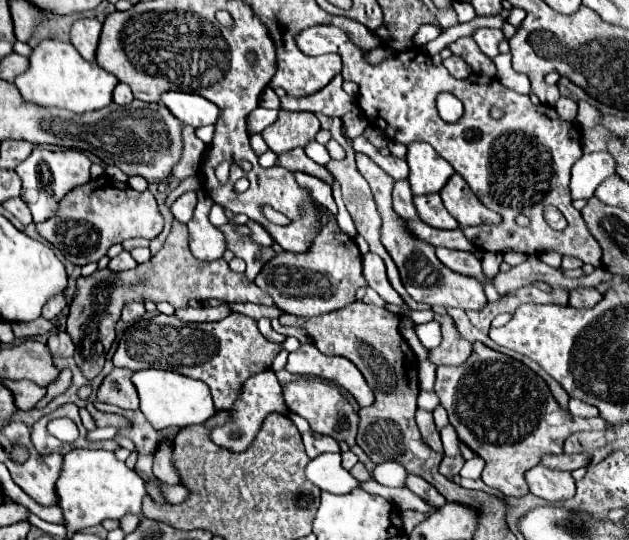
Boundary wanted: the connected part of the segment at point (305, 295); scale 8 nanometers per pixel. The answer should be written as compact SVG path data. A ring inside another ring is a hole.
M329 212L327 224L317 230L307 252L277 252L269 262L263 264L255 284L267 292L275 300L275 306L279 306L283 312L295 316L317 316L351 304L357 288L365 286L367 282L361 274L361 252L355 240L339 228L337 218Z

